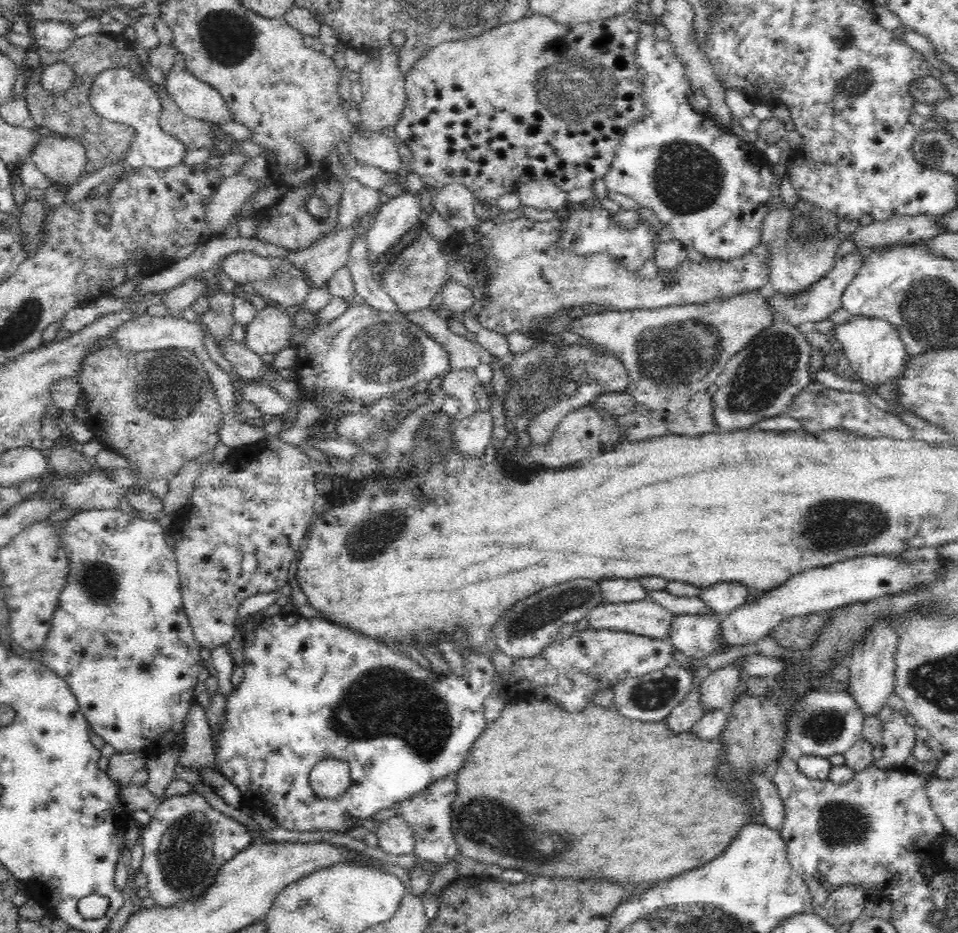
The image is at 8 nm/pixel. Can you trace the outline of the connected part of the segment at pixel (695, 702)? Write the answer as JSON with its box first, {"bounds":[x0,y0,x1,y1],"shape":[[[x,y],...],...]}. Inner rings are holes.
{"bounds":[666,649,704,733],"shape":[[[676,649],[674,658],[678,665],[682,666],[691,674],[693,683],[689,693],[683,698],[683,701],[666,718],[670,730],[674,733],[688,732],[704,716],[704,703],[702,703],[702,680],[696,674],[696,668],[690,662],[691,658]]]}

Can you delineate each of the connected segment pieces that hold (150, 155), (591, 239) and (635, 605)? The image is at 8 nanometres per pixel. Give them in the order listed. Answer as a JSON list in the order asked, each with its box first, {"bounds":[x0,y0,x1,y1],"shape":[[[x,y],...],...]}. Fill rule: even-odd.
[{"bounds":[90,68,188,179],"shape":[[[108,68],[95,77],[94,86],[90,88],[90,99],[98,115],[135,128],[133,141],[124,157],[130,163],[130,168],[124,174],[120,174],[118,179],[141,166],[150,165],[152,168],[165,169],[184,162],[188,146],[178,137],[161,129],[159,116],[162,102],[152,84],[126,68]]]},{"bounds":[558,204,661,271],"shape":[[[588,204],[578,206],[576,210],[572,207],[572,213],[562,218],[566,223],[566,230],[564,230],[564,238],[558,240],[558,243],[564,249],[570,249],[578,255],[608,251],[608,253],[614,253],[628,269],[634,269],[634,271],[640,269],[644,262],[652,258],[655,249],[654,243],[661,239],[647,221],[640,224],[636,230],[621,230],[609,220],[609,214],[608,210],[600,205],[593,206],[591,209]]]},{"bounds":[588,598,675,639],"shape":[[[648,598],[620,604],[598,604],[588,614],[593,629],[613,629],[642,633],[644,636],[668,639],[675,610],[660,606]]]}]

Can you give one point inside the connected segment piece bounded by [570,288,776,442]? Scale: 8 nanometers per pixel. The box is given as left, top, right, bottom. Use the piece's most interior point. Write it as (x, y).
(673, 354)

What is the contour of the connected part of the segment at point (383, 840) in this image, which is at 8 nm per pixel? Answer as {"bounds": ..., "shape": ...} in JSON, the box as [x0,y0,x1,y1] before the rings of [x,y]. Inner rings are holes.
{"bounds":[376,813,415,856],"shape":[[[398,813],[382,822],[376,831],[379,847],[390,856],[415,854],[415,839],[412,829]]]}

